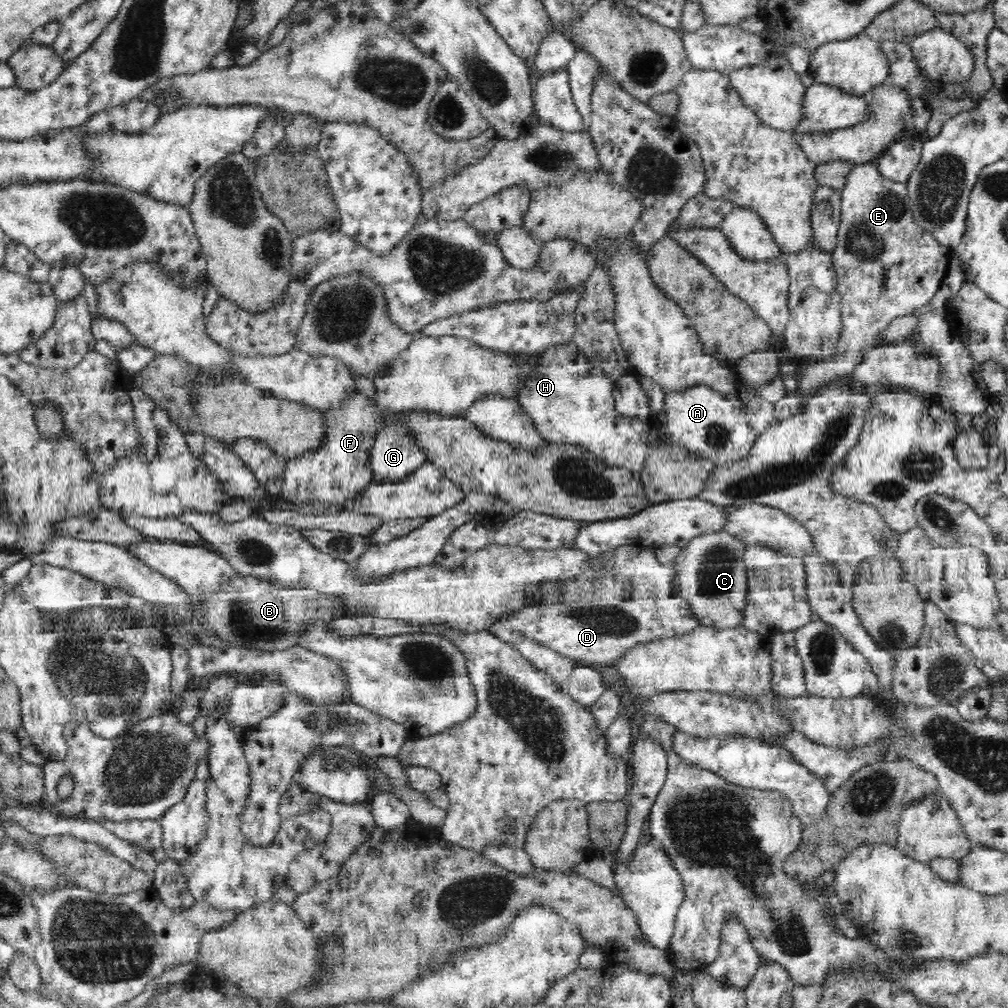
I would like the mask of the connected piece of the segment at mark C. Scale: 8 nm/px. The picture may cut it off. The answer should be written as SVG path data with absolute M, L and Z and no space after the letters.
M721 530L695 536L676 557L675 570L679 593L691 606L699 624L712 628L735 628L746 618L748 578L745 569L745 544Z

